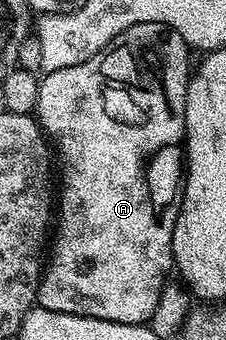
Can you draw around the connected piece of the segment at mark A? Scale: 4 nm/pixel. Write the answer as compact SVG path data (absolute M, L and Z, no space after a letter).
M143 23L142 25L134 25L130 29L126 29L118 37L114 37L114 41L110 41L98 53L94 53L94 57L90 57L86 61L82 61L82 65L70 65L70 69L58 69L57 71L47 72L40 79L40 92L38 93L38 105L34 112L35 118L38 120L45 136L54 144L54 151L60 154L60 163L64 166L64 184L58 187L58 222L54 227L54 238L50 243L50 254L47 256L46 262L42 267L40 277L40 286L36 289L36 303L41 307L57 311L58 313L70 313L71 315L85 315L86 317L94 317L95 319L109 319L115 323L143 323L147 324L152 318L154 309L160 300L160 294L165 283L169 282L170 275L168 270L173 270L172 261L172 238L174 237L174 225L178 221L178 213L180 212L180 200L182 198L182 176L186 171L186 93L188 92L188 80L190 78L190 67L188 71L188 54L190 48L184 39L175 29L168 27L165 23Z

